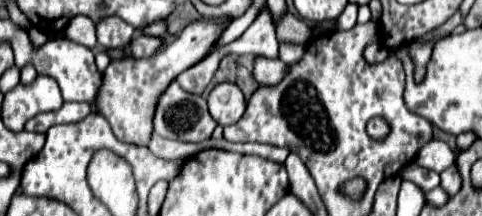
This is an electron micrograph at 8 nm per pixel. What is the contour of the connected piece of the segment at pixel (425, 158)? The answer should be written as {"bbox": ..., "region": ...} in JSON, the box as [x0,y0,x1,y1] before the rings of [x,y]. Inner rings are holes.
{"bbox":[415,140,455,172],"region":[[[429,140],[417,154],[415,162],[423,168],[443,172],[455,162],[454,151],[443,140]]]}

